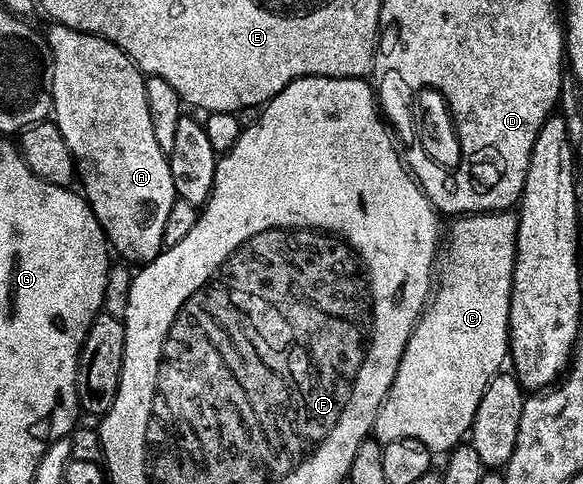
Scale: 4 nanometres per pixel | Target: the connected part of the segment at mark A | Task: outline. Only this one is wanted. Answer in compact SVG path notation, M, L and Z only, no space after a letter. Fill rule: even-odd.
M52 23L46 33L46 44L52 58L52 112L51 116L56 122L58 131L62 131L62 139L66 139L66 147L70 147L75 172L78 174L78 181L84 184L83 196L86 198L89 207L94 211L98 223L104 229L104 235L108 238L109 246L121 253L123 260L128 263L140 261L147 263L152 261L165 248L164 232L166 231L166 218L170 215L170 207L174 207L177 201L174 179L170 175L168 166L168 154L165 149L158 147L158 139L154 139L154 123L150 123L150 107L146 103L146 80L145 74L132 61L131 57L122 47L118 47L114 41L100 36L99 33L83 33L81 29L68 27L59 23Z

